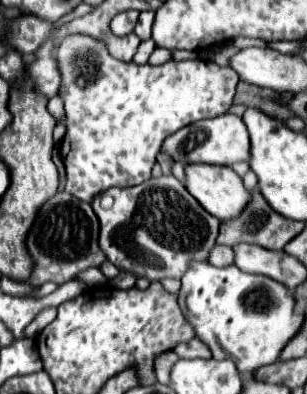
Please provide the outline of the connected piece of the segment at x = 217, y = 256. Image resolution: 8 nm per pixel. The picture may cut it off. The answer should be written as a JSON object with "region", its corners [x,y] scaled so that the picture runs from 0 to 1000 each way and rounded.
{"region":[[[704,619],[691,629],[691,640],[684,640],[684,660],[678,665],[697,670],[697,675],[749,675],[762,665],[762,635],[743,629],[743,624]]]}

